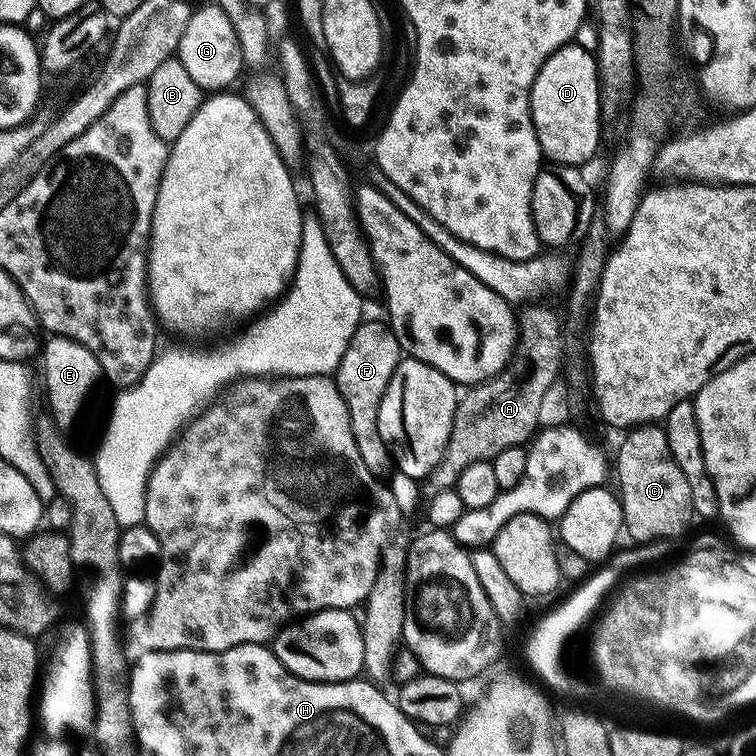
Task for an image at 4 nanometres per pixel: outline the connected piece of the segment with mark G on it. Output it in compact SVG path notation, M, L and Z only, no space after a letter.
M215 2L197 7L192 13L190 22L186 22L186 30L182 30L182 38L174 53L175 59L182 62L186 74L198 82L205 93L216 94L228 90L246 68L242 50L239 46L238 34L231 25L230 18Z

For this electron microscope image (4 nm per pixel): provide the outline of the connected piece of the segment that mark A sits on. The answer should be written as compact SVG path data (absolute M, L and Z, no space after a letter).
M528 306L519 313L516 350L503 372L471 385L465 391L468 393L457 399L450 442L446 442L444 456L430 477L436 488L453 487L458 474L470 462L492 461L502 450L527 445L537 435L542 394L561 375L562 365L561 317L540 307L544 306Z

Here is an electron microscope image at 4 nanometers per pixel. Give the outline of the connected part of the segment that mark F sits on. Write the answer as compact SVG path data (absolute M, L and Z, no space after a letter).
M361 319L359 326L354 330L354 338L350 338L350 346L346 346L342 362L338 362L334 379L342 394L342 402L346 402L346 410L350 410L350 430L354 430L354 442L358 442L358 454L362 454L362 462L366 462L366 470L370 470L370 474L384 478L387 477L388 471L393 471L394 465L386 442L382 442L382 434L378 434L378 406L382 406L382 394L386 394L386 386L390 386L390 378L402 359L402 353L398 338L394 338L387 323L383 319L368 319Z

